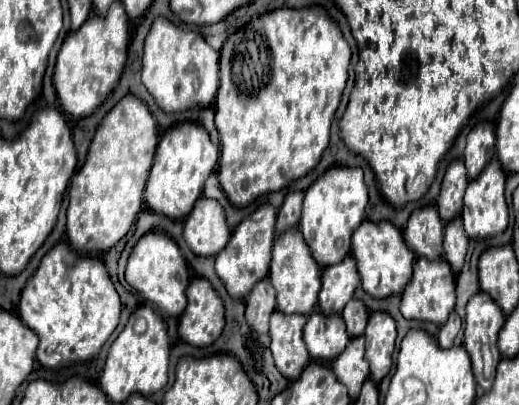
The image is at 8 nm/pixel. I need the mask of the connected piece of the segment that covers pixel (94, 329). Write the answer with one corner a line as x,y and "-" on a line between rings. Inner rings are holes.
67,243
55,245
21,293
19,317
39,337
37,359
47,369
61,369
93,359
119,323
121,301
103,261
77,255

